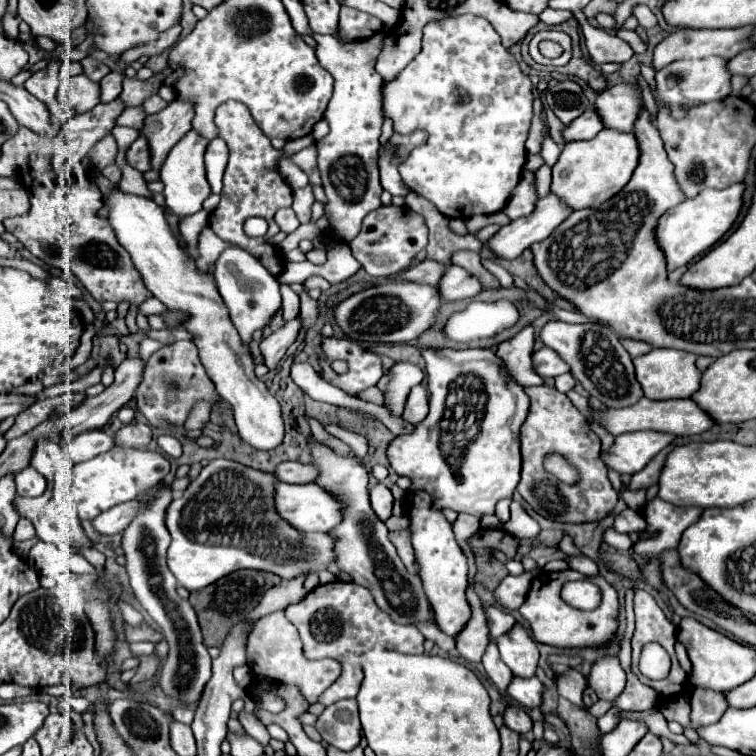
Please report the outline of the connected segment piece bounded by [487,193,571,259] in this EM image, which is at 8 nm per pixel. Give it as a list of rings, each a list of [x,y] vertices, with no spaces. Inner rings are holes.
[[[551,193],[539,199],[535,211],[527,217],[515,219],[501,227],[489,241],[487,247],[501,259],[517,259],[529,245],[545,239],[551,231],[569,217],[569,209]]]

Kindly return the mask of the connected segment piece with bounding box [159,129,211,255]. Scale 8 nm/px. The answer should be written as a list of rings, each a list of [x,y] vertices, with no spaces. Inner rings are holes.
[[[193,129],[169,151],[169,157],[165,159],[163,167],[161,167],[161,181],[165,185],[163,189],[163,195],[165,195],[165,217],[167,217],[167,223],[173,231],[173,235],[177,237],[181,249],[189,255],[187,251],[187,243],[183,241],[181,233],[179,233],[179,223],[189,217],[189,215],[195,215],[199,213],[203,207],[201,203],[209,197],[211,193],[211,187],[205,179],[205,165],[203,165],[203,153],[205,153],[205,147],[207,147],[207,139],[197,135]]]

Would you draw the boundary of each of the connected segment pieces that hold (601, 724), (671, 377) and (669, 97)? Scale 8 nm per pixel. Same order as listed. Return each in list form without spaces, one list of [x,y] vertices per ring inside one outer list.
[[[611,709],[611,711],[607,711],[603,717],[599,717],[599,719],[597,719],[597,727],[599,727],[599,731],[601,731],[601,733],[611,731],[611,729],[619,723],[619,719],[615,717],[615,713],[617,713],[617,709]]]
[[[651,349],[649,353],[635,357],[633,359],[635,377],[643,389],[643,395],[655,401],[691,397],[699,389],[699,379],[701,379],[701,373],[695,367],[695,359],[697,357],[693,353],[677,349]]]
[[[705,57],[697,61],[677,61],[669,67],[663,67],[655,75],[655,105],[659,109],[669,109],[669,113],[675,119],[683,119],[687,111],[695,105],[709,103],[709,101],[721,101],[729,95],[729,79],[731,75],[725,71],[725,59],[717,57]]]

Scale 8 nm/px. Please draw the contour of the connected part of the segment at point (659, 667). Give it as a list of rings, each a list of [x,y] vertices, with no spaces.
[[[647,643],[639,657],[641,675],[645,675],[649,679],[663,679],[663,677],[667,677],[667,669],[669,669],[667,651],[657,643]]]

